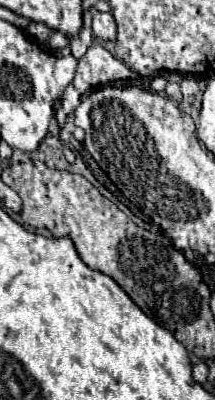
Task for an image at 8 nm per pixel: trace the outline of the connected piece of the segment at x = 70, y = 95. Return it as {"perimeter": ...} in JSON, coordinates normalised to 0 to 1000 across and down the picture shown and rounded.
{"perimeter":[[[456,108],[419,113],[391,143],[363,153],[344,203],[298,228],[288,273],[270,278],[270,293],[260,293],[270,308],[284,318],[302,313],[307,288],[363,268],[381,233],[474,208],[540,203],[540,198],[605,198],[605,193],[623,193],[623,183],[558,148],[540,148],[502,123],[484,123]]]}

